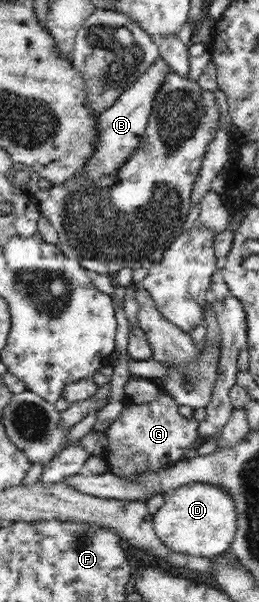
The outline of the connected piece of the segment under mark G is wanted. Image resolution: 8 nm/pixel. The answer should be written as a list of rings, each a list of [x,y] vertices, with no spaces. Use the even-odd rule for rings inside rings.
[[[165,393],[159,396],[157,402],[151,404],[135,404],[127,401],[120,415],[105,432],[108,437],[106,452],[109,454],[109,459],[107,460],[111,460],[113,467],[110,472],[119,476],[137,476],[145,470],[158,470],[185,458],[185,450],[189,450],[191,444],[197,442],[200,436],[200,422],[194,417],[194,413],[189,418],[182,416],[177,406],[174,399]]]

